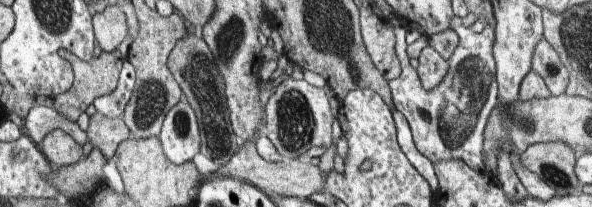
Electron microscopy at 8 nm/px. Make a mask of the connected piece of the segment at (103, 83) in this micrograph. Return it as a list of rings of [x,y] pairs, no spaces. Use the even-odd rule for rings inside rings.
[[[118,49],[111,53],[102,51],[99,56],[96,56],[96,58],[92,57],[87,61],[83,61],[72,53],[66,53],[64,57],[72,65],[75,76],[74,82],[66,92],[59,94],[53,99],[53,107],[70,120],[77,121],[78,117],[86,112],[86,108],[88,108],[96,98],[110,94],[116,88],[125,60],[120,57]]]

